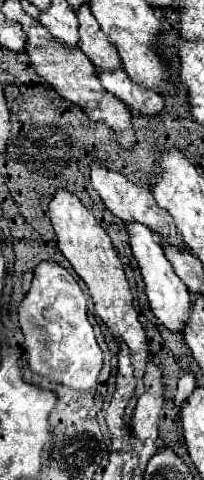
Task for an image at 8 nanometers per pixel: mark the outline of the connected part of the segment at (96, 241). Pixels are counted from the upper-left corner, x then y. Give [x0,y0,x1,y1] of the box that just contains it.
[50,191,150,397]

